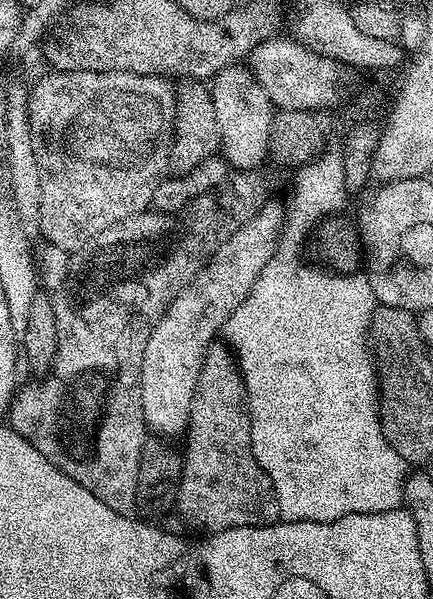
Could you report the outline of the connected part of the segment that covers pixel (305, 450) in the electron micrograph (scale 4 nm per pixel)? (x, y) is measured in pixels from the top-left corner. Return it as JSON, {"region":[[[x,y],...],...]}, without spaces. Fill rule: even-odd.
{"region":[[[304,184],[304,188],[291,189],[292,201],[287,201],[287,223],[280,236],[280,244],[276,253],[266,263],[265,269],[258,275],[253,288],[241,305],[238,306],[222,329],[223,339],[238,357],[240,372],[244,376],[244,389],[248,391],[248,415],[252,417],[252,453],[262,466],[262,470],[270,478],[276,501],[280,507],[280,515],[285,521],[309,520],[310,522],[326,522],[337,520],[350,514],[374,514],[375,512],[390,512],[401,507],[406,483],[406,461],[396,453],[386,442],[380,425],[380,410],[378,407],[378,367],[370,347],[370,329],[372,316],[376,313],[378,301],[372,292],[372,287],[364,274],[337,274],[323,267],[311,268],[300,261],[300,251],[304,248],[304,232],[311,233],[318,222],[323,221],[320,215],[320,204],[324,204],[324,192],[316,188],[316,184]]]}

